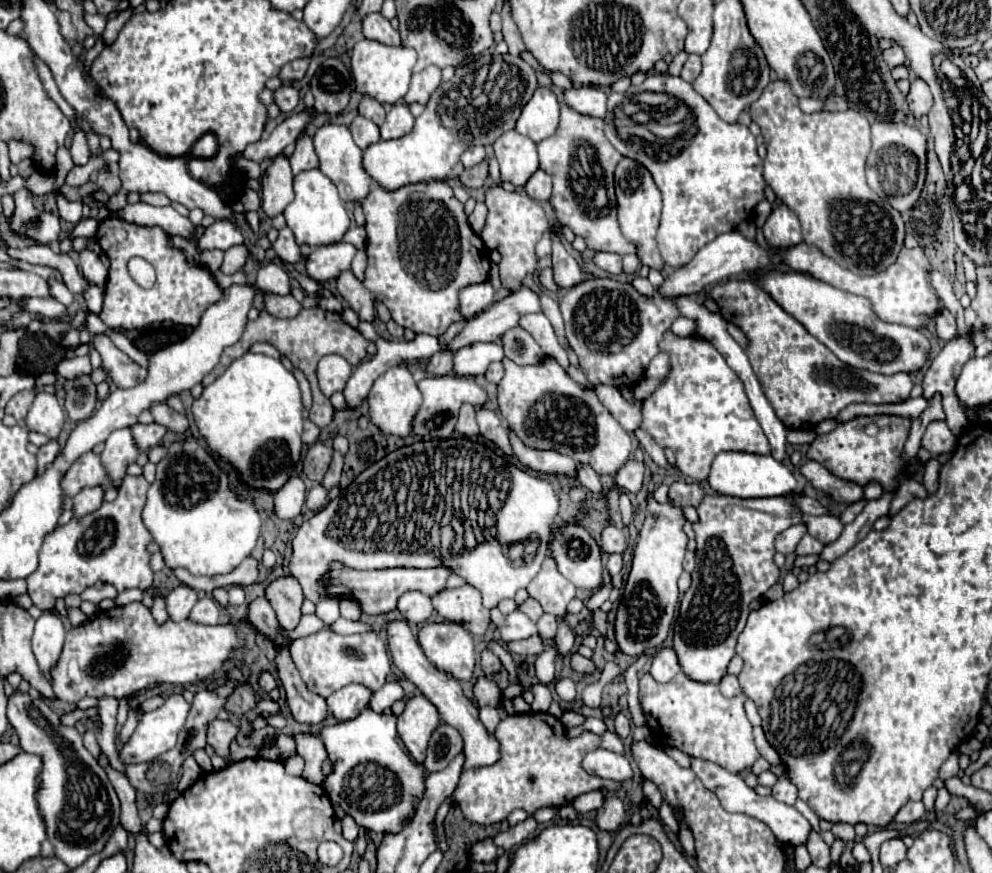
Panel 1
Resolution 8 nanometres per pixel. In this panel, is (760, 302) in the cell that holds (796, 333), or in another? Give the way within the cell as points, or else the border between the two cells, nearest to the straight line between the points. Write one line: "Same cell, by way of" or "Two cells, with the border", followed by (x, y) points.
Same cell, by way of (778, 315)

